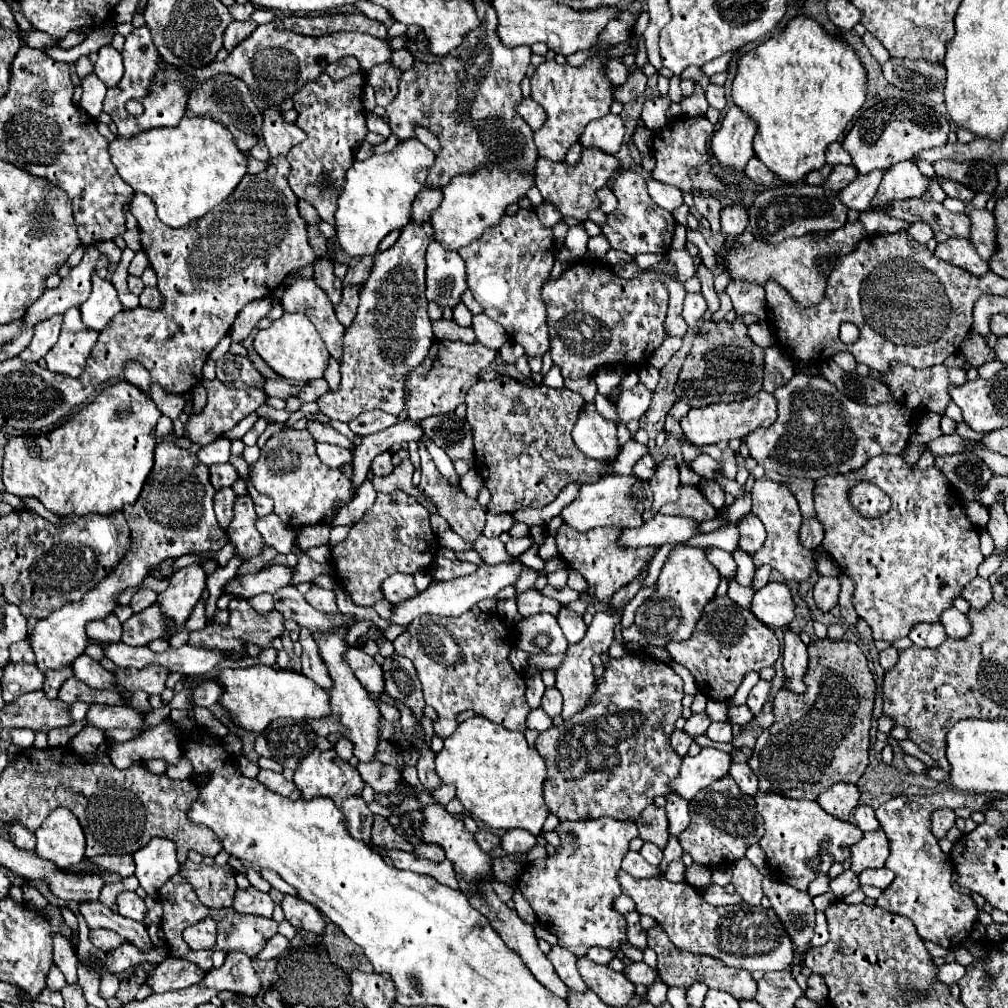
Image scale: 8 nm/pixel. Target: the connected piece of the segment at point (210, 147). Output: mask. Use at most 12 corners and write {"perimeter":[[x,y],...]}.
{"perimeter":[[209,117],[115,137],[117,175],[169,227],[229,197],[247,157]]}

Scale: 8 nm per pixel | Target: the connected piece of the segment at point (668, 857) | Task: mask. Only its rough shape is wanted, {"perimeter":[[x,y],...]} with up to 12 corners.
{"perimeter":[[669,835],[661,873],[665,873],[667,863],[679,859],[683,849],[675,835]]}

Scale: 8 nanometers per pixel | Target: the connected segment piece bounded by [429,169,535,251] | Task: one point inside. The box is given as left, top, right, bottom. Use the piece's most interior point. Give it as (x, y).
(472, 202)

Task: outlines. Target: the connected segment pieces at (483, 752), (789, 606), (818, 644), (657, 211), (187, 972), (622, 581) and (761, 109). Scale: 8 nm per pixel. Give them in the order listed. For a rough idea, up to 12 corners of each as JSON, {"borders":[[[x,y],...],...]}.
{"borders":[[[471,717],[435,755],[487,827],[541,833],[547,769],[521,731]],[[783,583],[755,591],[751,613],[767,627],[787,627],[793,595]],[[855,643],[809,647],[757,737],[761,791],[815,799],[869,765],[875,681]],[[635,169],[615,173],[613,249],[667,255],[675,219]],[[167,957],[149,971],[155,993],[203,981],[195,963]],[[565,523],[557,551],[609,603],[657,547],[621,547],[619,527],[581,533]],[[809,17],[739,59],[755,155],[795,183],[865,101],[855,51]]]}

